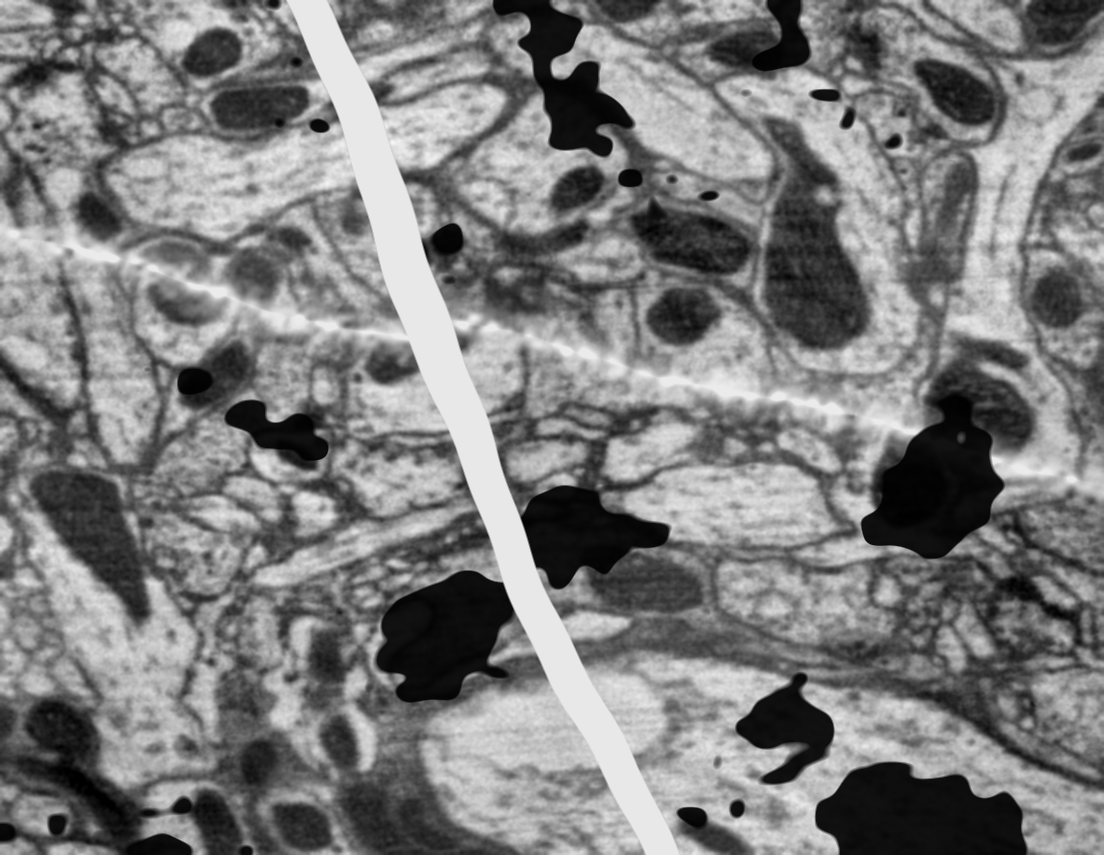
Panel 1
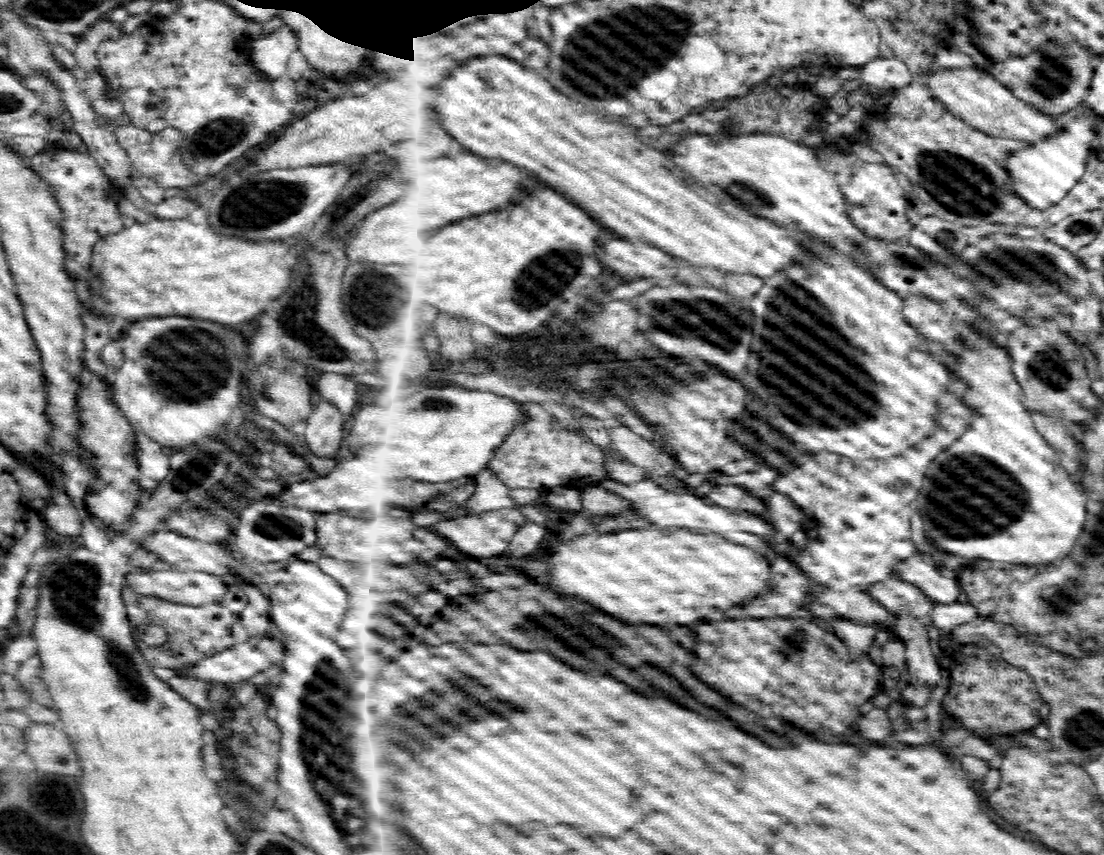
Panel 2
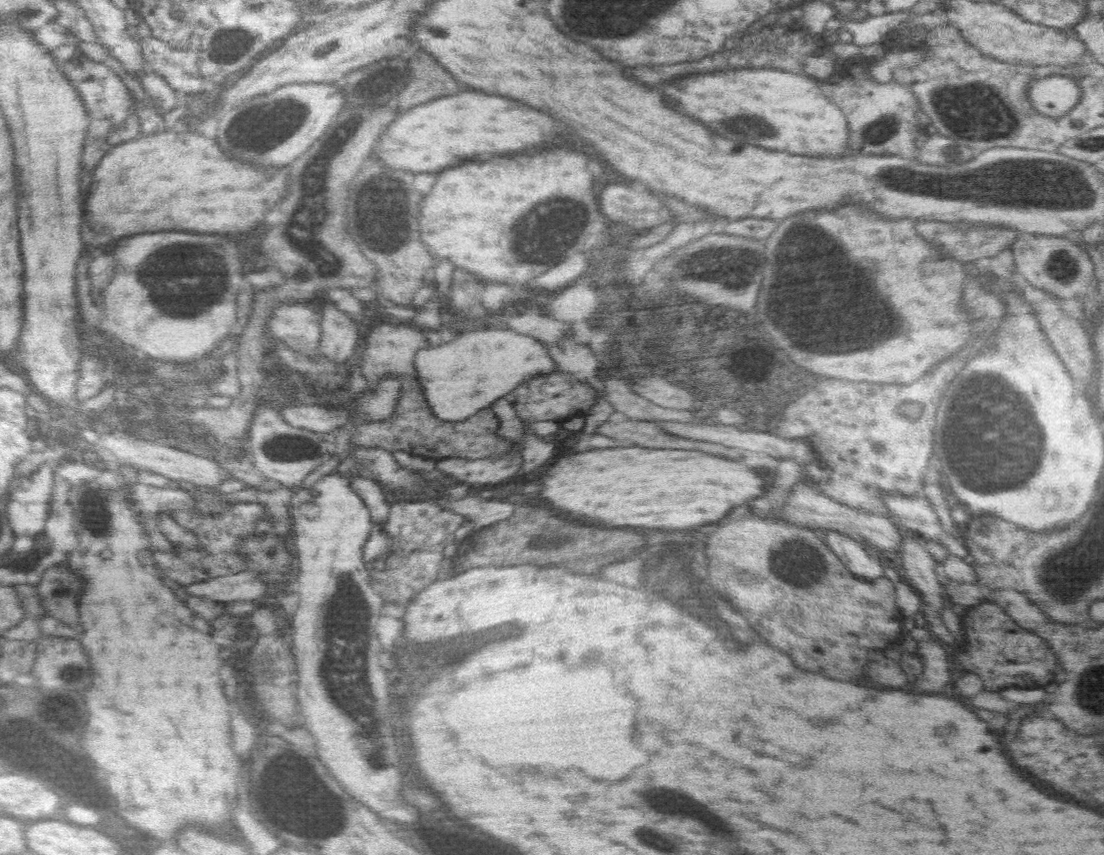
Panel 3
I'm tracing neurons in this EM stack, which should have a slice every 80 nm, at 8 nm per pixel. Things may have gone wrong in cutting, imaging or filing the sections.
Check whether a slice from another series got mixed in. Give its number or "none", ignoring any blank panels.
none

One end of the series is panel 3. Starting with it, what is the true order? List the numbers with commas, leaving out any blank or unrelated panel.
3, 2, 1

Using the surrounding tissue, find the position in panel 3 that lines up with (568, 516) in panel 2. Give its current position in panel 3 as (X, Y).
(578, 438)

